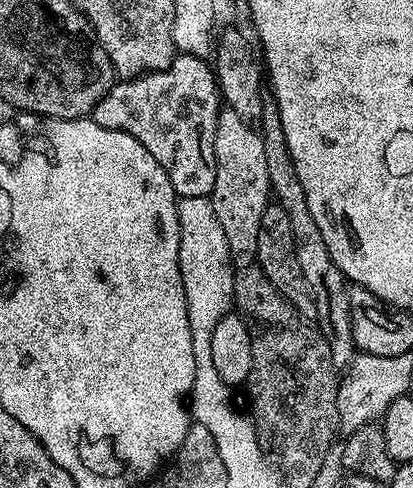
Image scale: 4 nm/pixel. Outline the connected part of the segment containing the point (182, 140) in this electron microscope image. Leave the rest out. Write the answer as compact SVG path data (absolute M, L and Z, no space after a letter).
M200 56L173 57L173 65L158 72L146 72L134 80L118 79L108 94L94 106L91 118L107 130L131 134L163 166L178 197L209 196L215 186L215 130L223 101L217 87L217 77L208 59Z

